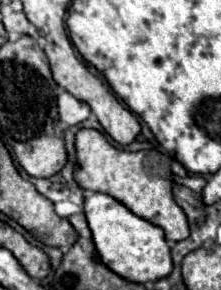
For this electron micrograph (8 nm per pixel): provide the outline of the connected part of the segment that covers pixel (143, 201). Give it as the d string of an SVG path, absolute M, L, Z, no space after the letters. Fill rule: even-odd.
M79 130L75 136L77 148L77 168L75 168L75 182L93 192L105 192L113 198L121 200L131 212L137 216L161 226L165 230L167 240L185 240L189 236L189 222L185 212L173 200L171 178L169 178L169 162L167 154L157 150L145 152L125 152L115 148L105 140L99 130Z

